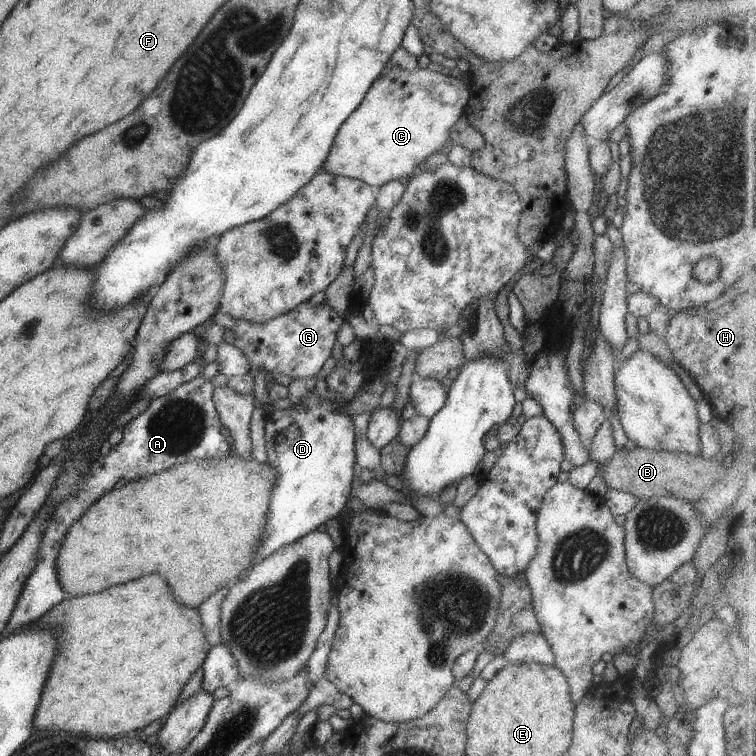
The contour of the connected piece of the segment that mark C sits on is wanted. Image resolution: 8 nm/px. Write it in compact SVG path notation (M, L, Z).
M398 64L392 66L383 76L374 80L360 106L340 126L321 171L332 176L360 180L376 189L402 176L415 175L432 154L448 149L450 129L464 117L470 94L469 86L458 78L419 67L409 71Z

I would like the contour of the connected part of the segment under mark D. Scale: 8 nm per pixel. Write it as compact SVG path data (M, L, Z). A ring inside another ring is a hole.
M371 339L364 345L364 352L358 360L349 362L343 358L328 374L328 390L334 392L336 398L318 398L312 391L299 400L296 408L273 410L266 414L267 464L276 470L278 478L270 492L262 538L260 542L256 540L258 546L250 566L238 576L237 581L250 576L252 568L282 546L300 540L330 518L339 517L346 506L354 482L356 430L352 424L353 416L344 414L340 408L351 403L365 381L372 382L383 373L383 363L388 360L390 352L389 345L377 344Z

